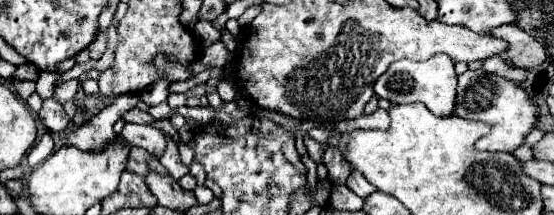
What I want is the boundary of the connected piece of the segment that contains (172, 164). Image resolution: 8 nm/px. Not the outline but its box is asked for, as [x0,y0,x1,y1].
[159,134,190,181]

